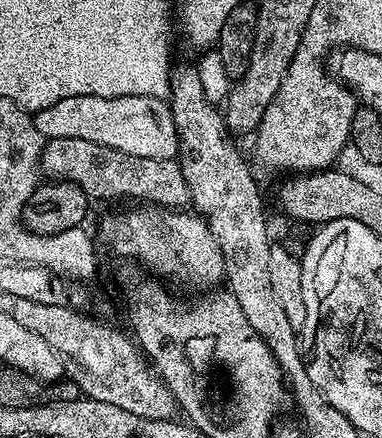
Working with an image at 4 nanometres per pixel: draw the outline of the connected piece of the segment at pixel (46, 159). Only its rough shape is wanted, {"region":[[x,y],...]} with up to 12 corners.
{"region":[[47,140],[40,172],[94,202],[190,204],[177,159]]}

